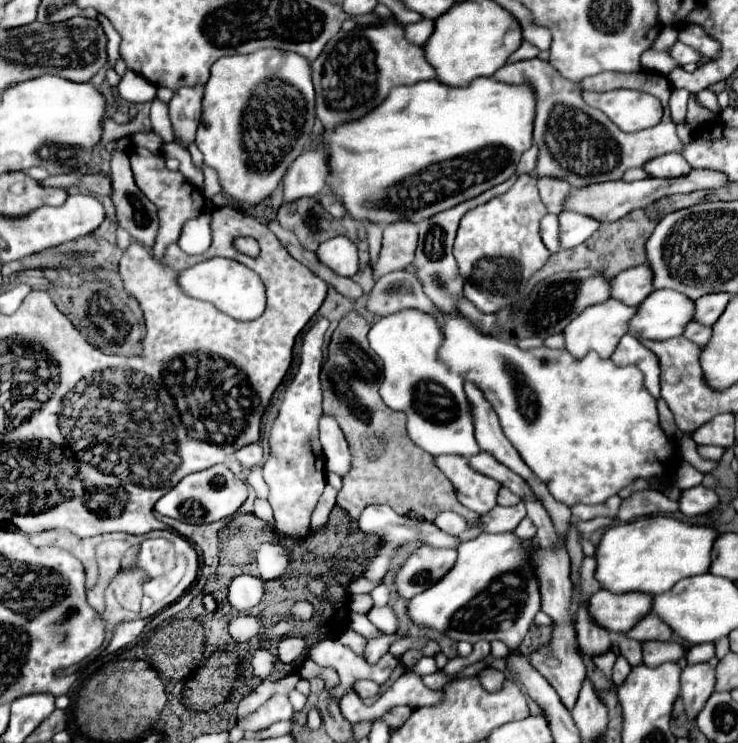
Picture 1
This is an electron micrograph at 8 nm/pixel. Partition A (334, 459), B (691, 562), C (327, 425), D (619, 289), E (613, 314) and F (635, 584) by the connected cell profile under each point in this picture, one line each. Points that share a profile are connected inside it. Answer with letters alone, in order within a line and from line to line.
A C
B F
D
E

